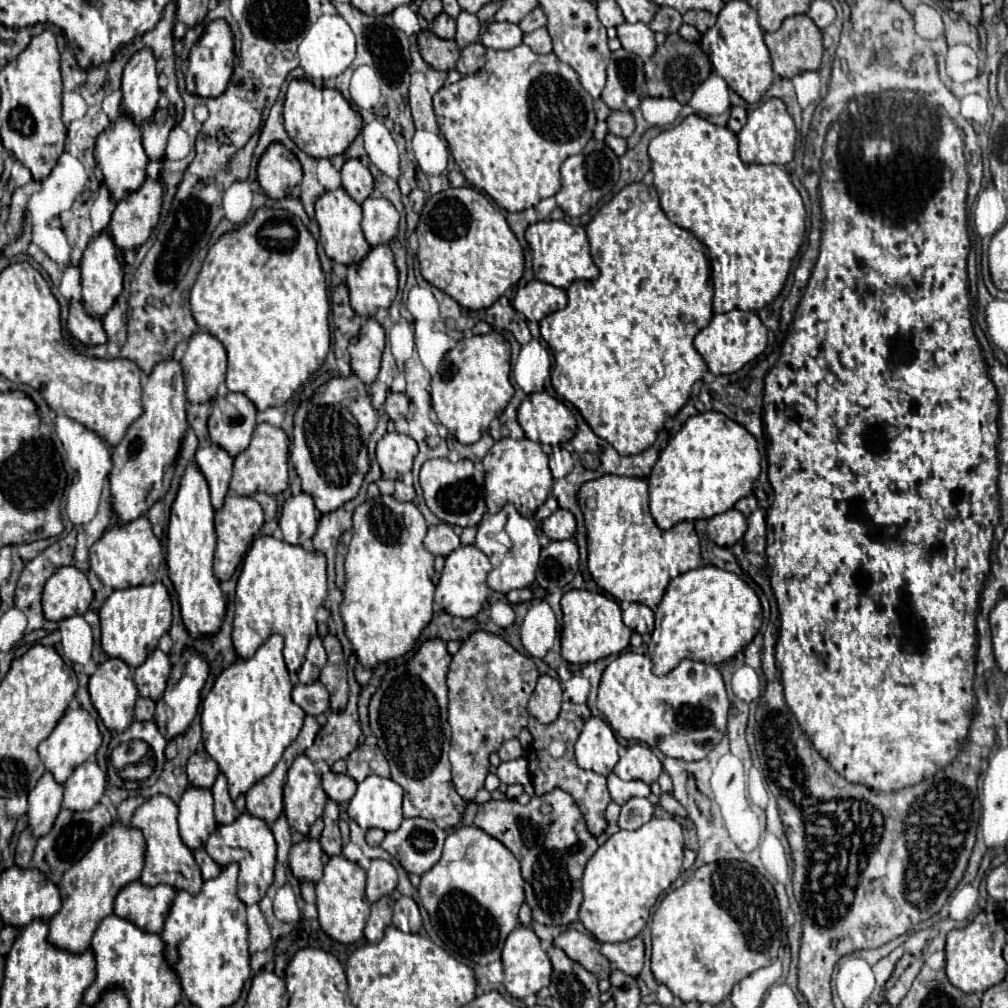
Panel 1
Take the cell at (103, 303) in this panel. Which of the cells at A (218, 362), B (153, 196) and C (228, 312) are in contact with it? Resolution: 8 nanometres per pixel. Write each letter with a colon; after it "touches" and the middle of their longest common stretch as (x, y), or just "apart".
A: apart
B: touches (114, 241)
C: apart

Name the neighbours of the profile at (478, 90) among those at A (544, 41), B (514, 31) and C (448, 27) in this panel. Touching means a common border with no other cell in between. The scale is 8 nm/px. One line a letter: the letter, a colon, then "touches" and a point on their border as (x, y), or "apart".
A: touches (534, 50)
B: touches (504, 49)
C: apart

